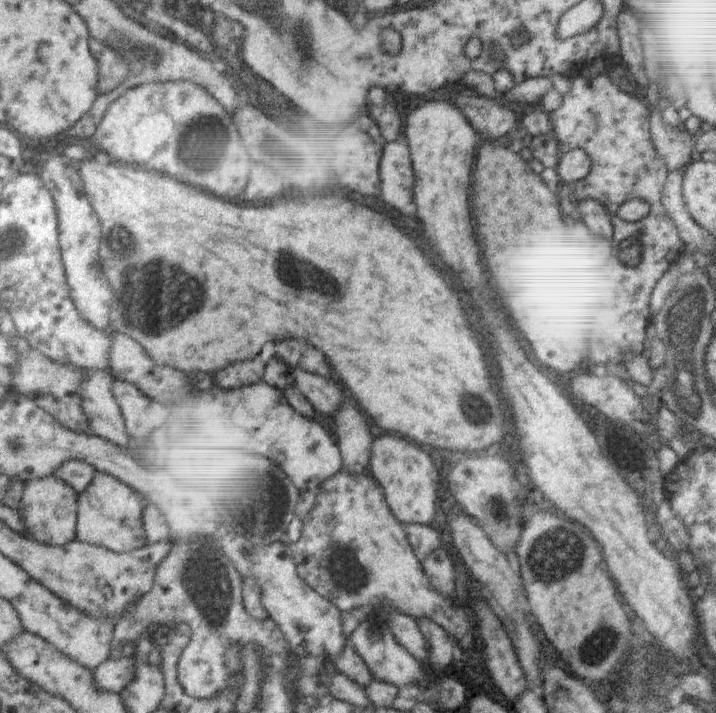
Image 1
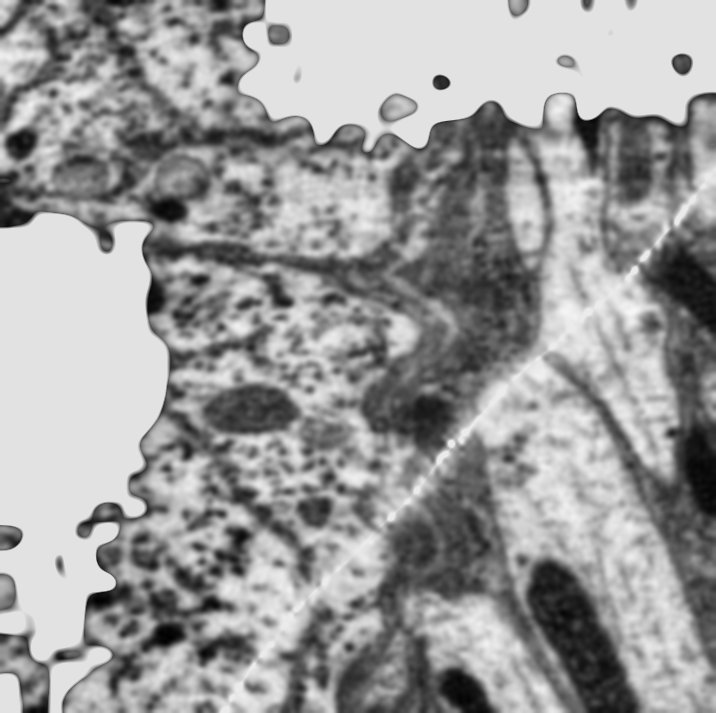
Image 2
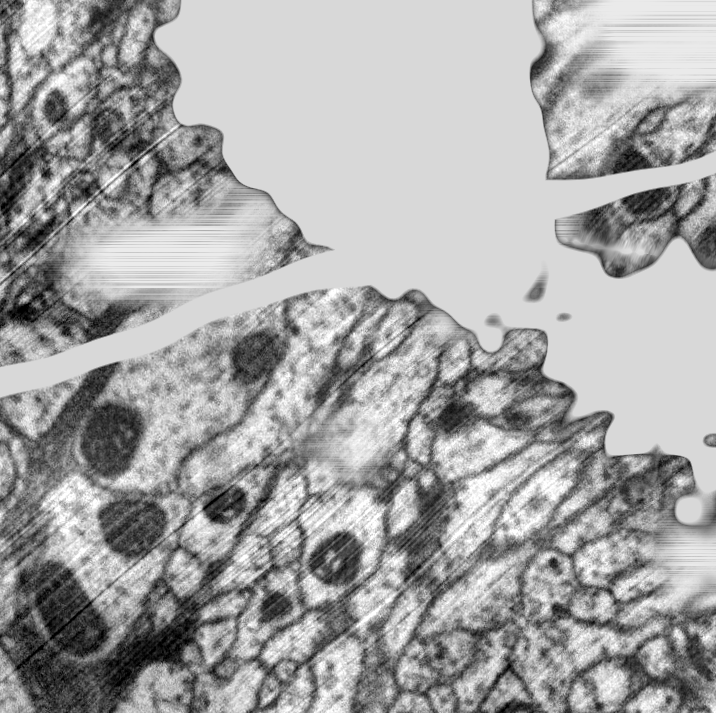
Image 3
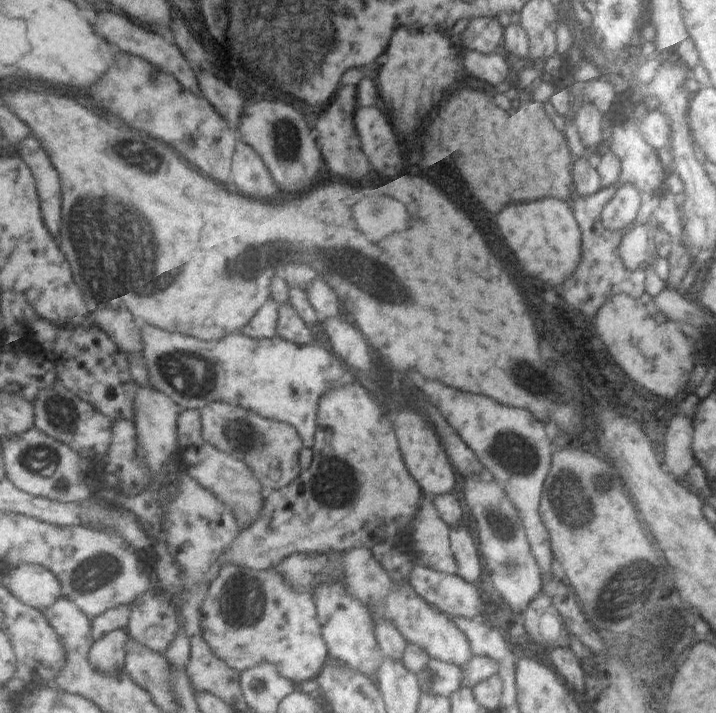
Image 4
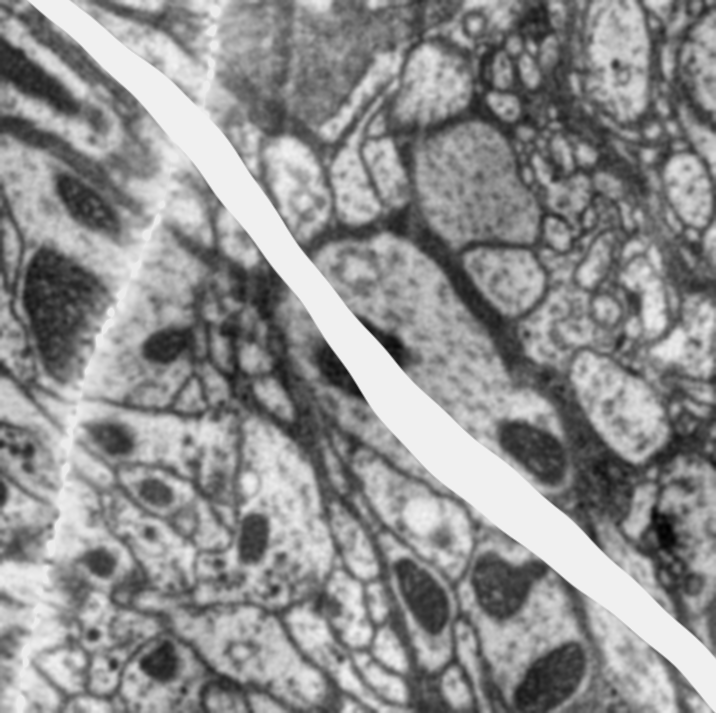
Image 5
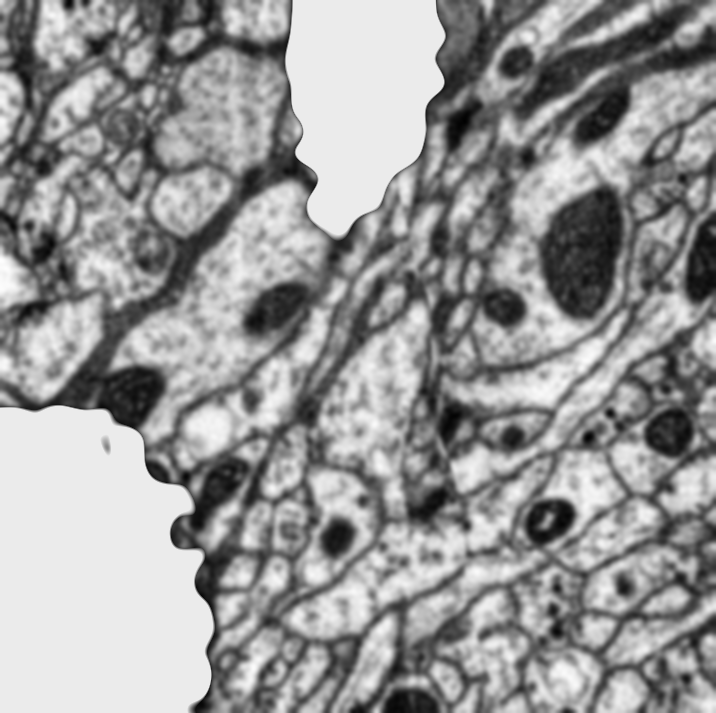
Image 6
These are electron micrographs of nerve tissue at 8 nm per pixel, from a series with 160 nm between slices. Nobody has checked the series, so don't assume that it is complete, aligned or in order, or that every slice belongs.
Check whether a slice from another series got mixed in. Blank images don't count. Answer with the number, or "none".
2

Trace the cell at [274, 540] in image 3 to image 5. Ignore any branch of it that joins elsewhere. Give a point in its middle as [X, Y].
[345, 595]

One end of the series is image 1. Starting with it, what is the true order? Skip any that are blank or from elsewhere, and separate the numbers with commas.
1, 4, 5, 6, 3

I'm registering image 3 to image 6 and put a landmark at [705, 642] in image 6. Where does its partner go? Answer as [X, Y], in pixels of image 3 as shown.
[696, 625]

